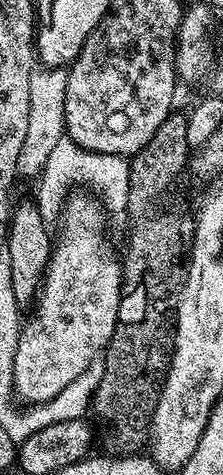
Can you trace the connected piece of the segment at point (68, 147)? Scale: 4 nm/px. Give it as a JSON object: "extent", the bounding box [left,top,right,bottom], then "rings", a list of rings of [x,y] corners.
{"extent":[35,135,129,223],"rings":[[[68,135],[61,137],[59,144],[51,150],[51,156],[47,158],[47,167],[43,167],[41,176],[36,182],[38,185],[35,204],[46,223],[53,223],[53,220],[56,222],[62,216],[65,202],[71,193],[69,188],[76,181],[86,181],[90,185],[88,188],[99,195],[100,200],[110,210],[124,210],[129,194],[129,161],[119,155],[87,151],[76,145]]]}

